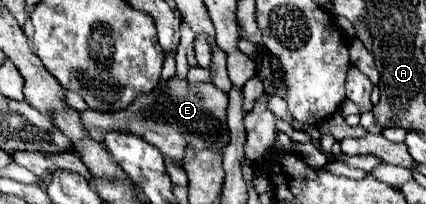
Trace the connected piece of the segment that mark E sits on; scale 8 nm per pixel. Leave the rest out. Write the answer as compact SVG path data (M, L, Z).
M174 75L168 81L160 81L148 95L138 95L132 101L132 107L126 107L124 111L102 113L96 109L86 109L80 111L80 119L88 135L92 135L92 139L98 143L104 143L104 135L110 131L136 135L156 145L166 159L172 159L178 167L182 167L184 149L188 147L192 147L192 151L210 149L222 153L222 149L228 145L228 125L224 119L226 107L228 95L216 89L212 83L188 83L188 79Z

